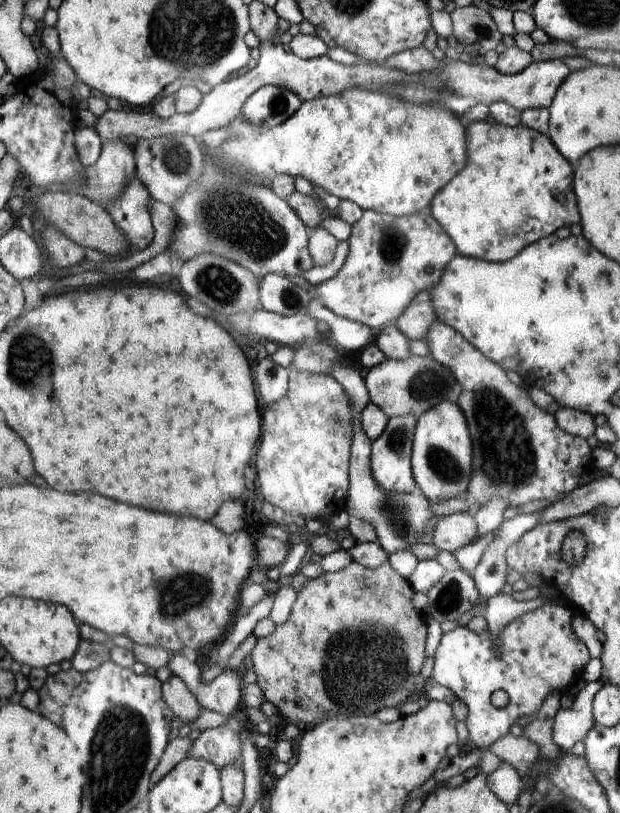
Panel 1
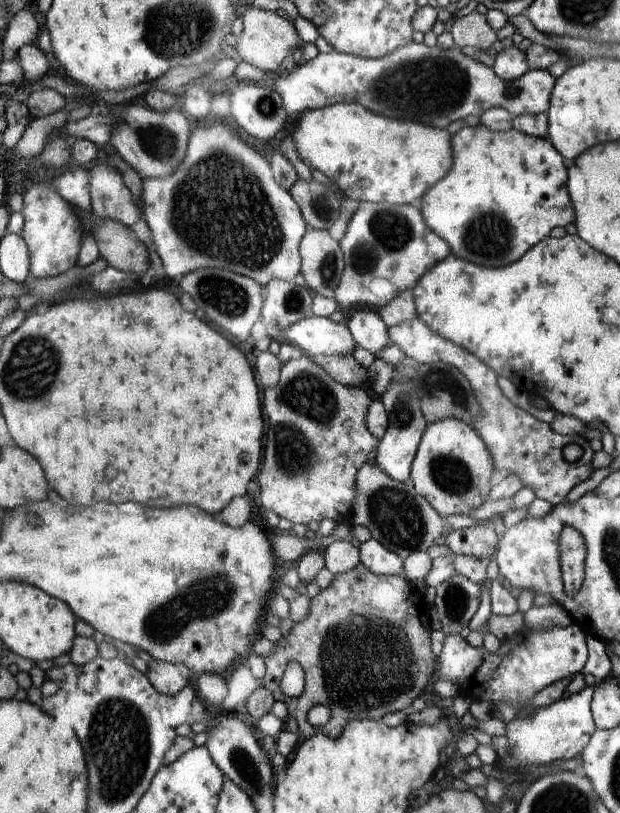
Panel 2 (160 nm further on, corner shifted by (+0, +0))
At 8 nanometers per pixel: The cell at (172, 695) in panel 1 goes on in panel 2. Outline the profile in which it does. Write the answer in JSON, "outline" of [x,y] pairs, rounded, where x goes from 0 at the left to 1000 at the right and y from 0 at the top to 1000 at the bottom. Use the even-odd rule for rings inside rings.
{"outline":[[[248,809],[237,815],[234,830],[255,851],[271,856],[287,854],[308,839],[290,830],[282,817]]]}

